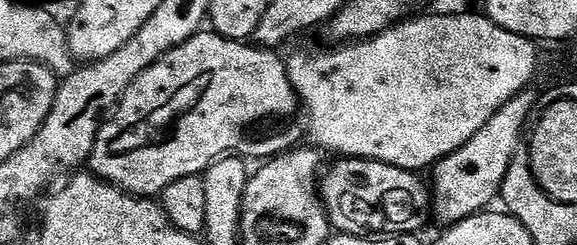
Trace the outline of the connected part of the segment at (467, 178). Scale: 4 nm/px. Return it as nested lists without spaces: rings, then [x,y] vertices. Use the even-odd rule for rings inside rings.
[[[536,87],[524,88],[507,106],[503,106],[471,138],[458,152],[452,152],[437,161],[431,172],[431,187],[433,189],[433,211],[436,219],[442,220],[442,225],[452,226],[461,220],[466,220],[479,212],[486,211],[489,204],[501,195],[501,187],[505,181],[507,170],[515,158],[520,145],[522,133],[533,108],[539,99]],[[433,175],[433,176],[432,176]]]

